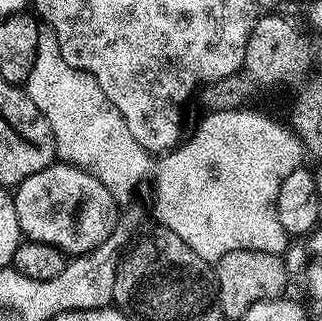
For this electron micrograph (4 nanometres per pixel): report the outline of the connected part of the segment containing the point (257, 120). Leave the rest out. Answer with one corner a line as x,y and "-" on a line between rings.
253,110
206,114
206,119
188,136
193,142
193,147
189,147
189,161
193,161
195,167
205,167
205,199
197,197
199,207
195,203
191,217
185,217
185,221
179,221
183,225
175,227
199,257
212,263
236,249
255,249
281,255
288,247
289,236
279,222
275,200
284,177
302,164
303,148
290,128
283,123
273,123
271,118

